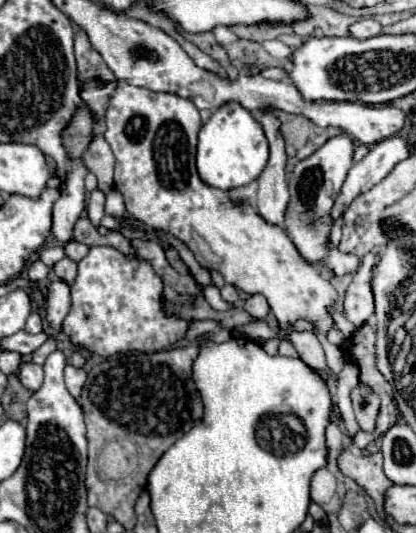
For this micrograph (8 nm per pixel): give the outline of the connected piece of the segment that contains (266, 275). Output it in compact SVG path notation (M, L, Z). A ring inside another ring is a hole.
M117 81L117 89L109 99L109 107L105 113L105 125L107 125L105 139L111 145L117 159L115 189L123 195L127 211L143 225L155 231L171 233L173 237L183 241L205 269L219 271L227 283L235 285L237 289L249 295L253 293L265 295L281 327L279 337L269 339L263 345L263 349L269 355L277 355L277 345L287 333L287 325L293 325L293 321L299 317L305 317L307 321L317 325L323 333L327 333L327 329L333 327L333 319L327 313L327 307L335 303L337 293L333 285L327 281L327 277L323 279L323 275L315 267L309 267L309 263L305 263L301 255L297 255L297 249L293 247L291 239L279 225L265 221L247 201L233 201L229 191L213 189L201 181L195 167L195 149L197 149L197 133L201 129L201 117L191 99L183 99L179 95L169 95L169 93L155 93L145 87L129 85L127 81ZM203 245L207 245L215 255L213 261L209 261L203 255Z

